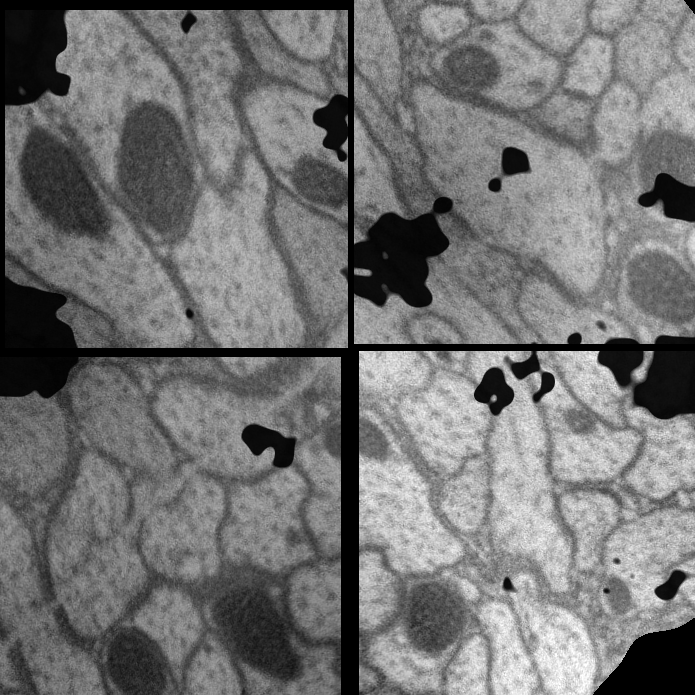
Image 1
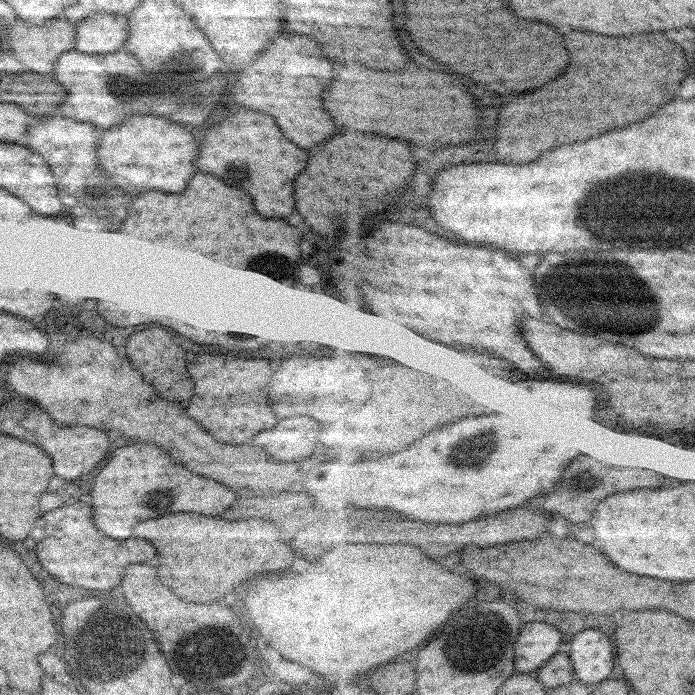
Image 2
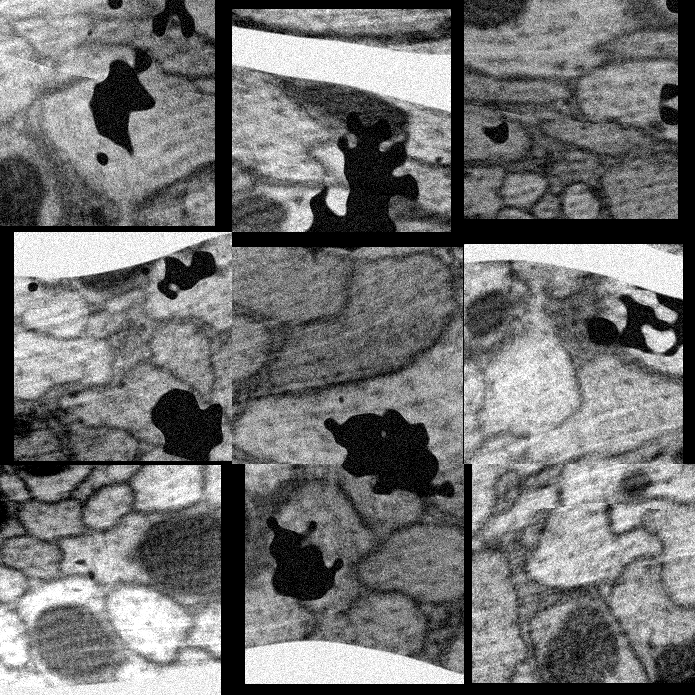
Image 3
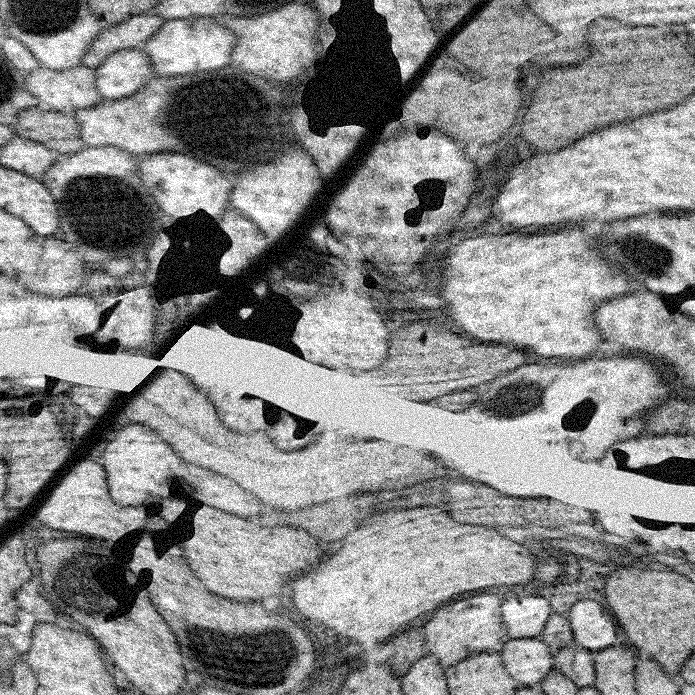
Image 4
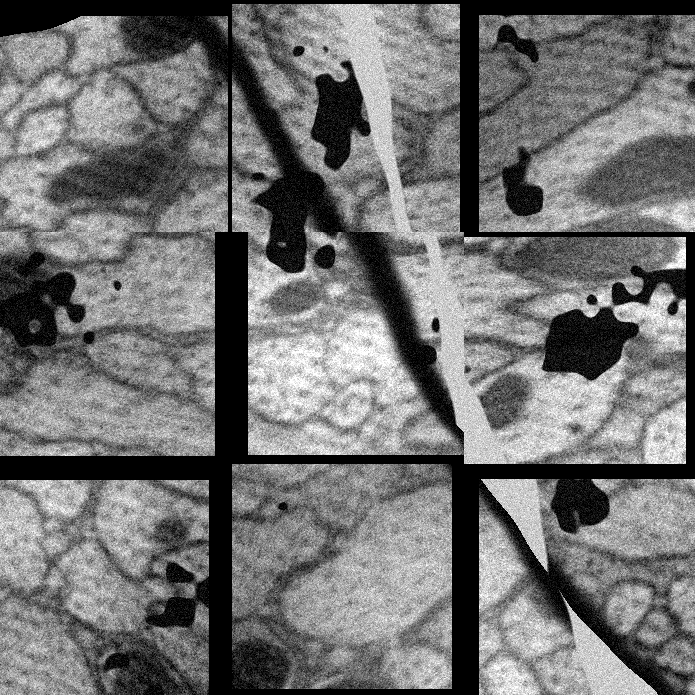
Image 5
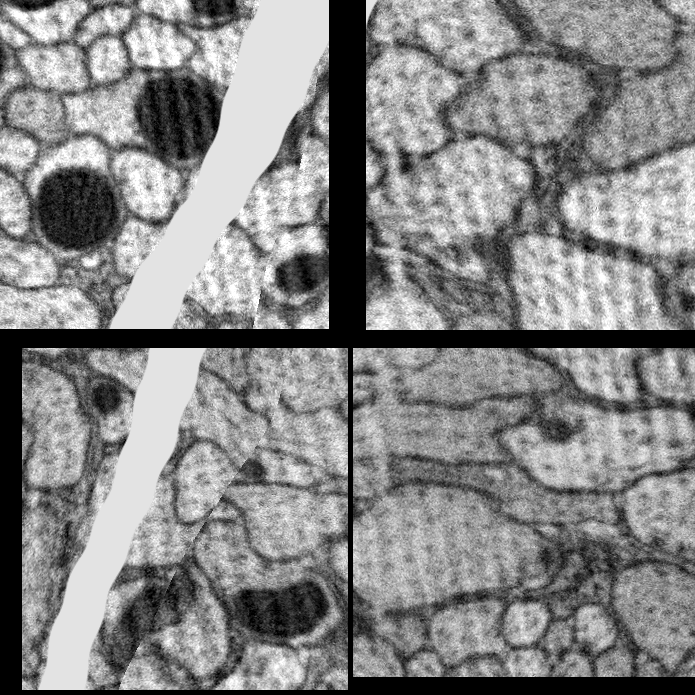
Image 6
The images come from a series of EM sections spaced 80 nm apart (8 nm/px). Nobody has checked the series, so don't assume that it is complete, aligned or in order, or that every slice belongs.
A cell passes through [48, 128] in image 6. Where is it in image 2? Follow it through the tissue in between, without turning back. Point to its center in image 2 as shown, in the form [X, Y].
[39, 95]

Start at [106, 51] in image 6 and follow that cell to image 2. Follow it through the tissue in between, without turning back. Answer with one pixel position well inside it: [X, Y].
[100, 32]

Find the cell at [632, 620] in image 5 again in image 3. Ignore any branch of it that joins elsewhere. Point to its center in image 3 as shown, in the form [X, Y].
[524, 189]

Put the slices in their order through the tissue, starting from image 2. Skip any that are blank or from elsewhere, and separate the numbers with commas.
2, 5, 1, 3, 4, 6

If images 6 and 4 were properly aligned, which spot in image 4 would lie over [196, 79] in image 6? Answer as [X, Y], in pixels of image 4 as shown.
[250, 72]

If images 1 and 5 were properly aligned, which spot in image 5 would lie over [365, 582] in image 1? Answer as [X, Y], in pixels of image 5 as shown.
[96, 236]

